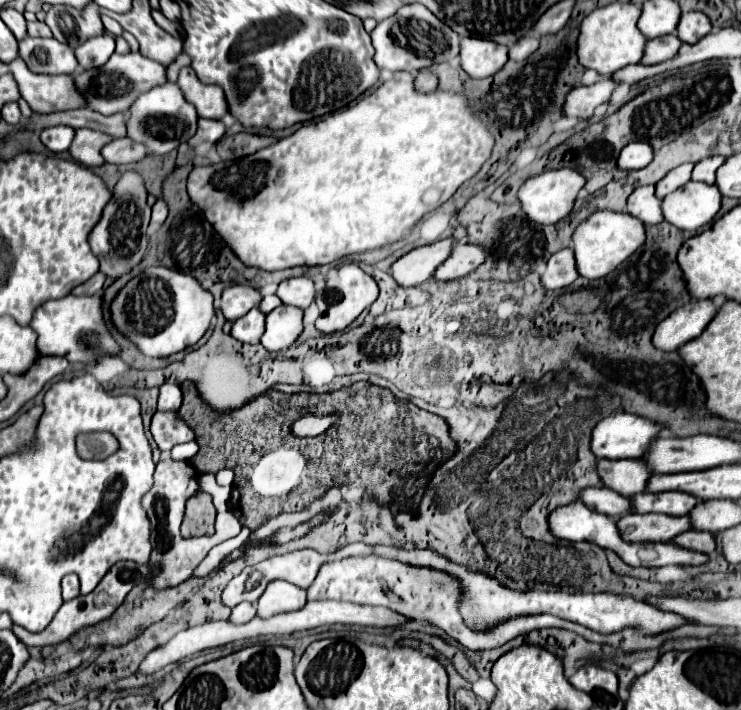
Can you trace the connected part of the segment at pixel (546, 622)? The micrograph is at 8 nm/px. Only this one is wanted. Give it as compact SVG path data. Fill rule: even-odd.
M364 556L364 558L344 558L338 562L330 562L324 564L316 576L316 580L312 582L312 586L306 590L308 592L308 600L346 600L346 602L356 602L356 604L372 604L372 606L384 606L390 608L394 612L400 612L412 620L424 620L430 622L438 628L442 628L450 638L458 640L462 646L466 646L468 650L486 650L486 648L496 648L502 646L506 642L510 642L516 636L528 634L532 630L542 630L542 628L564 628L564 630L572 630L578 636L590 640L590 642L598 642L598 644L608 644L612 648L622 648L624 652L638 652L638 650L652 650L662 646L668 636L674 636L674 632L664 632L660 636L642 636L634 630L622 630L616 634L598 634L592 632L580 624L550 616L550 614L536 614L536 616L518 616L512 618L508 622L498 624L496 628L478 634L472 632L460 618L458 614L458 598L460 598L460 584L456 578L432 570L432 568L412 568L408 564L396 562L396 560L388 560L388 558L380 558L380 556Z

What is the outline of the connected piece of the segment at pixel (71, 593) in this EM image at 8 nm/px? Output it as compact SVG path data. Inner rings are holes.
M66 574L62 578L62 598L64 600L72 600L80 594L80 588L78 588L78 576L76 574Z

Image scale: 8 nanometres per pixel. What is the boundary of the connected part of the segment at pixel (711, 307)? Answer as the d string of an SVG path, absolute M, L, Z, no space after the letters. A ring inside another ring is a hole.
M692 300L684 304L684 308L678 308L676 312L672 312L672 316L656 324L656 332L652 334L656 348L660 348L662 352L672 352L688 340L694 340L704 332L716 310L718 306L712 300Z

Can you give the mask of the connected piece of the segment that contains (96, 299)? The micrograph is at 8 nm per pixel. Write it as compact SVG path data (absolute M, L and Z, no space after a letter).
M64 296L60 300L48 300L34 312L34 320L30 326L38 334L38 350L44 356L64 356L70 364L80 362L92 366L100 356L116 356L120 354L118 342L106 328L106 320L102 316L102 296Z

